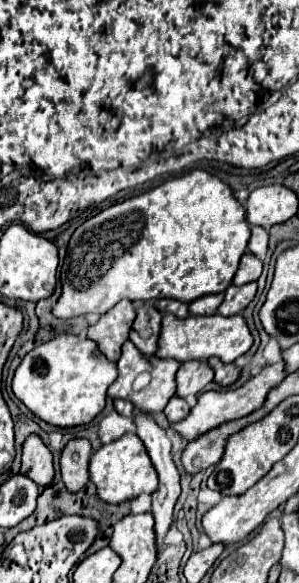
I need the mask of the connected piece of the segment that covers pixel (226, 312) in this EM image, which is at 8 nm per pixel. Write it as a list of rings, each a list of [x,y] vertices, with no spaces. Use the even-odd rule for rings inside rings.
[[[248,283],[246,287],[232,285],[230,289],[226,289],[226,297],[224,297],[224,303],[220,305],[218,313],[224,317],[238,315],[240,311],[246,309],[246,305],[254,299],[254,295],[256,295],[256,283]]]

